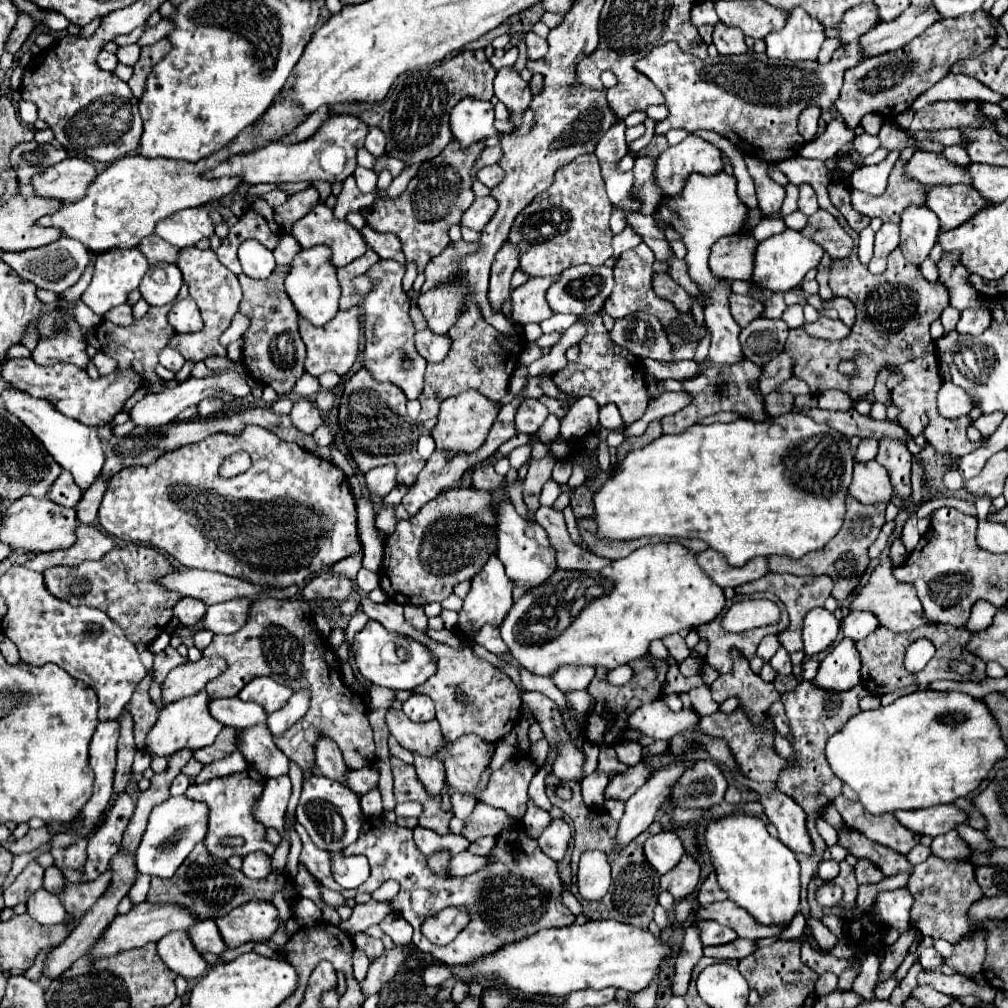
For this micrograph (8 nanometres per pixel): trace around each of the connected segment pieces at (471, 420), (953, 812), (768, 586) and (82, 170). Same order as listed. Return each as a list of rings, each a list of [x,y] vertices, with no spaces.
[[[466,391],[466,393],[460,393],[456,397],[446,399],[440,407],[438,423],[432,429],[436,449],[438,451],[450,451],[450,453],[476,451],[484,443],[484,439],[486,439],[486,435],[494,423],[494,417],[498,415],[498,409],[500,409],[498,403],[490,403],[486,397],[482,397],[480,393],[474,393],[474,391]]]
[[[934,805],[934,807],[926,807],[926,809],[916,809],[916,811],[896,811],[894,813],[898,817],[898,821],[902,825],[906,825],[908,829],[912,829],[914,833],[920,835],[944,835],[948,831],[952,831],[956,825],[966,823],[968,815],[952,805]]]
[[[768,573],[766,577],[758,579],[758,581],[752,581],[752,583],[746,583],[742,587],[736,587],[736,593],[756,593],[756,591],[770,591],[774,593],[788,609],[788,615],[790,615],[790,627],[778,635],[782,647],[788,651],[788,653],[794,653],[794,651],[802,651],[804,649],[804,643],[802,643],[802,621],[804,621],[804,615],[812,609],[812,607],[820,607],[832,593],[832,581],[830,577],[826,575],[820,575],[820,577],[796,577],[796,575],[780,575],[780,573]]]
[[[68,157],[50,169],[34,175],[34,189],[42,197],[52,197],[62,203],[74,203],[82,199],[96,179],[98,171],[92,163],[80,157]]]

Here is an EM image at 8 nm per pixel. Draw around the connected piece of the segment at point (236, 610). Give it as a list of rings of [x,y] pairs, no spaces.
[[[230,599],[226,603],[216,603],[208,607],[202,619],[202,627],[212,633],[224,633],[224,635],[236,633],[246,625],[252,605],[254,601],[250,599]]]

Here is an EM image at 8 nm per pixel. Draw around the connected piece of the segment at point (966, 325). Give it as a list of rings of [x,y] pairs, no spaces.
[[[972,307],[972,309],[964,309],[962,317],[956,325],[958,333],[968,333],[968,335],[980,335],[982,331],[988,329],[990,325],[990,309],[988,307]]]

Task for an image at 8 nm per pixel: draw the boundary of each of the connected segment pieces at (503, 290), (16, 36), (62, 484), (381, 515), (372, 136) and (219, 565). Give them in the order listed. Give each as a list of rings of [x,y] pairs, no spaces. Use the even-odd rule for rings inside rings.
[[[504,241],[504,245],[500,247],[500,251],[494,257],[492,271],[490,271],[488,299],[494,311],[500,311],[502,301],[510,295],[510,279],[512,279],[512,273],[518,269],[518,259],[520,259],[518,245]]]
[[[20,13],[20,17],[18,17],[18,23],[16,23],[16,27],[14,27],[14,31],[10,33],[10,39],[6,41],[6,51],[10,51],[10,53],[18,53],[20,51],[20,47],[24,45],[24,41],[30,37],[30,33],[34,31],[34,27],[36,27],[36,23],[34,23],[34,19],[30,17],[30,15],[26,15],[26,13]]]
[[[64,471],[58,477],[58,481],[52,485],[48,499],[52,499],[58,505],[64,505],[64,507],[76,507],[78,501],[82,499],[82,491],[78,489],[78,485],[74,485],[74,479],[70,477],[70,473]]]
[[[386,507],[386,509],[380,509],[378,515],[376,515],[376,527],[384,531],[384,535],[392,535],[394,529],[396,529],[396,523],[398,523],[398,517],[394,513],[394,507]]]
[[[370,127],[370,133],[368,133],[368,137],[366,137],[366,145],[364,145],[374,157],[380,157],[380,155],[384,155],[384,147],[386,147],[386,137],[384,137],[384,133],[380,131],[380,129],[374,129],[374,127]]]
[[[248,425],[240,437],[210,435],[204,441],[162,455],[148,467],[122,469],[112,477],[110,489],[104,493],[98,519],[108,535],[126,543],[146,543],[152,549],[166,551],[184,567],[218,571],[254,585],[302,585],[322,569],[362,549],[356,527],[356,501],[346,475],[320,455],[282,441],[258,425]],[[238,449],[250,453],[252,467],[242,475],[222,479],[218,469],[224,457]]]

